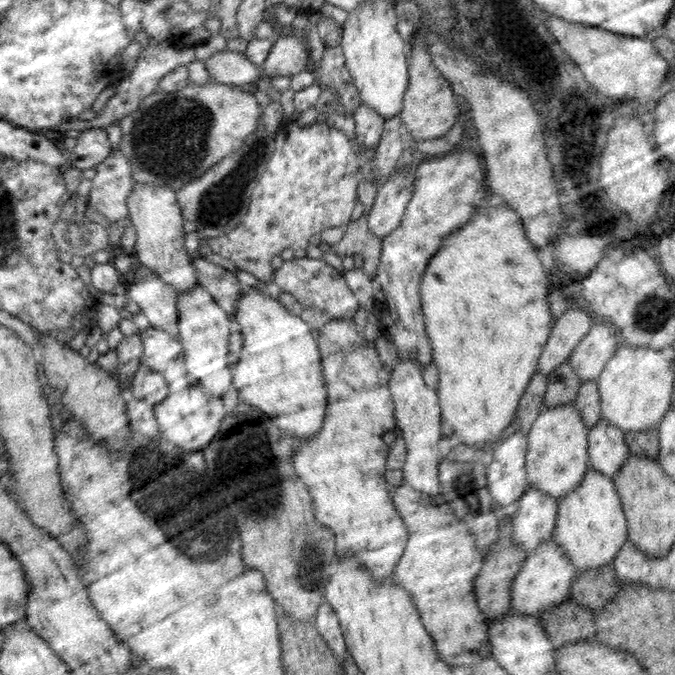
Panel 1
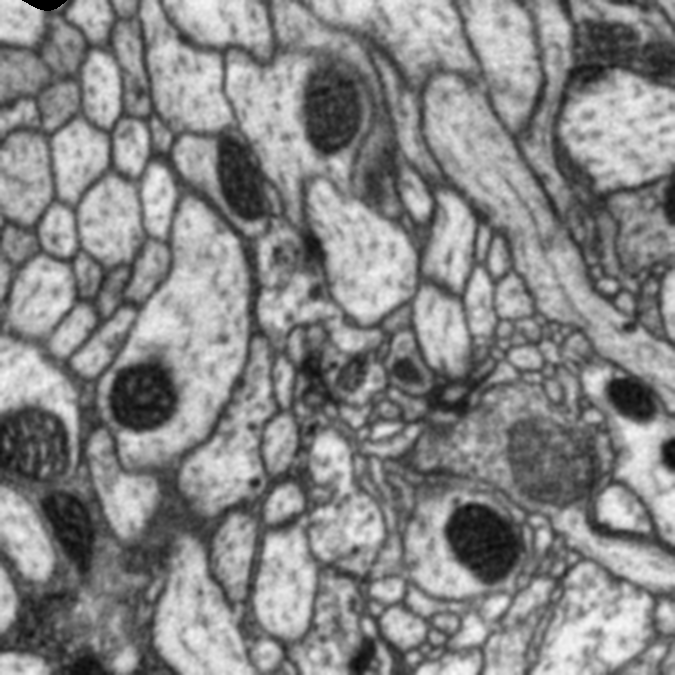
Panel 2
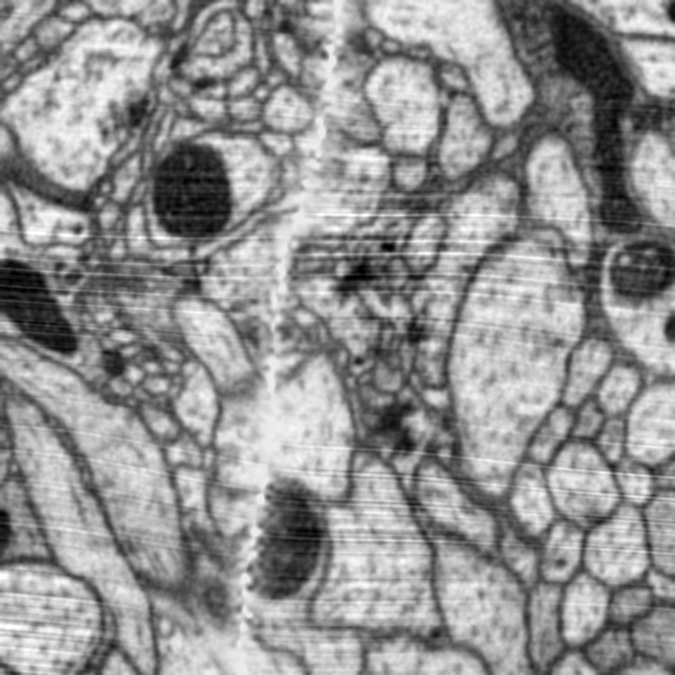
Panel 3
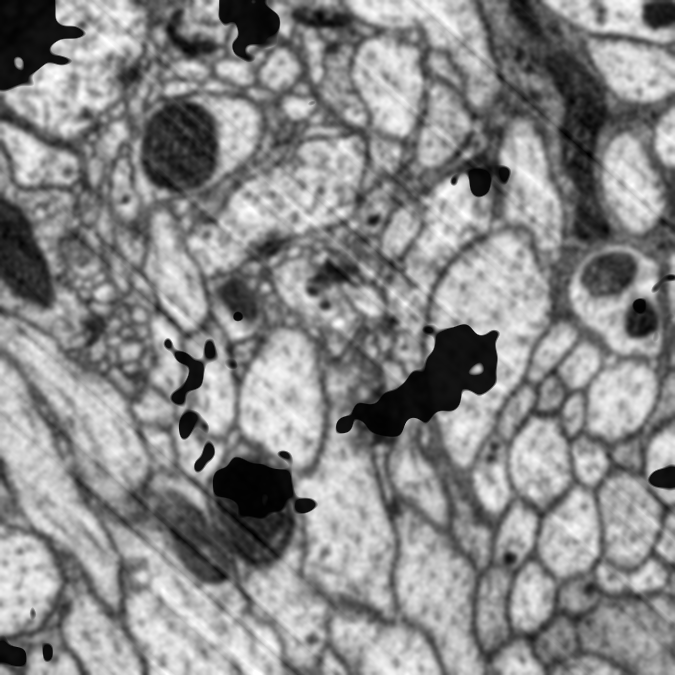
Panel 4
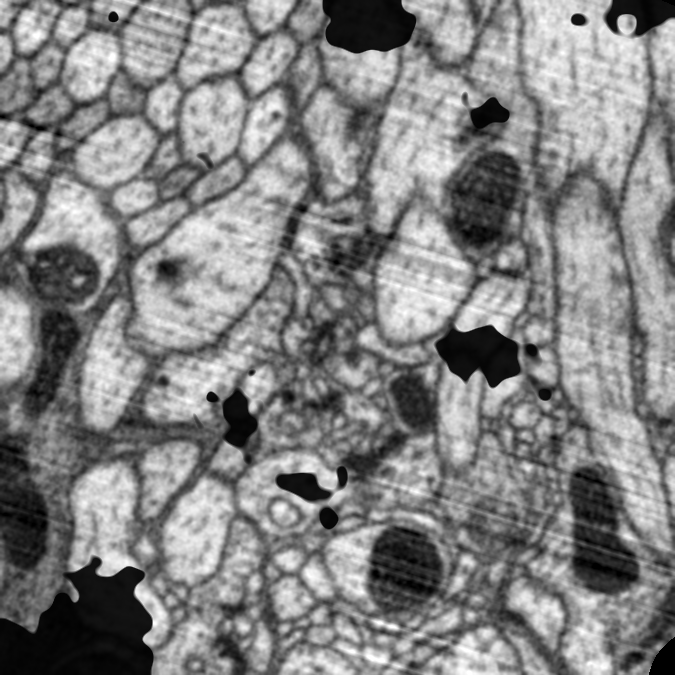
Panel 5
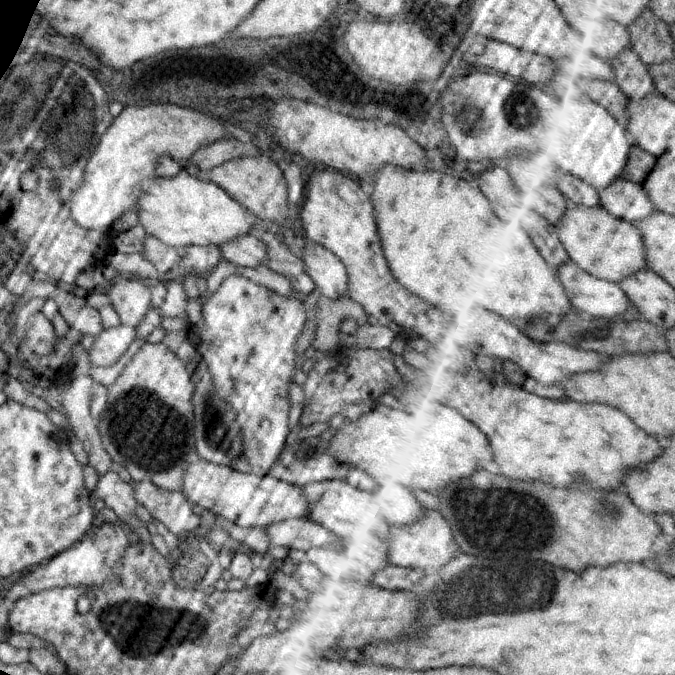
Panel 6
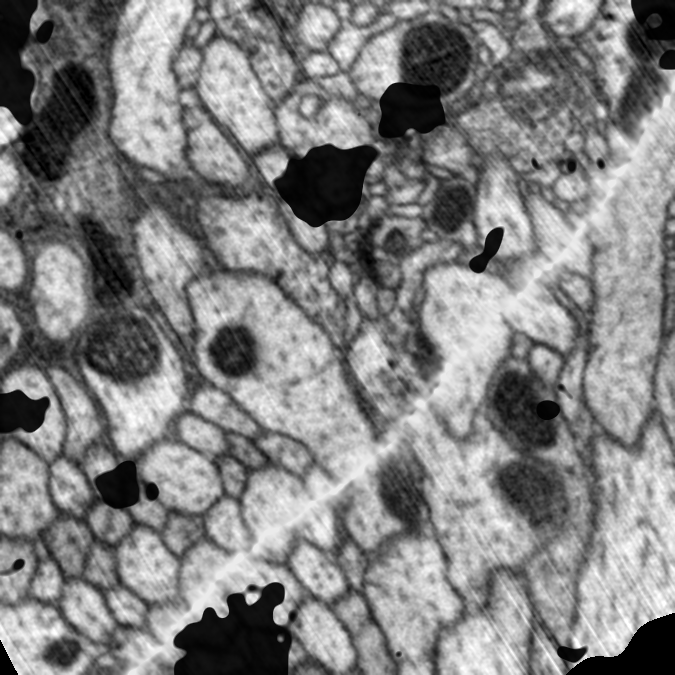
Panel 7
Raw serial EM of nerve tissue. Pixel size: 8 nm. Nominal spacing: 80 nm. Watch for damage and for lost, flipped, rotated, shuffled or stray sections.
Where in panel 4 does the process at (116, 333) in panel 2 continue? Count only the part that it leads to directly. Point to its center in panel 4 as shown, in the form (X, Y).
(561, 337)

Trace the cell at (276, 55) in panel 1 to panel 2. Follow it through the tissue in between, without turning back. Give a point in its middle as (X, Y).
(405, 630)

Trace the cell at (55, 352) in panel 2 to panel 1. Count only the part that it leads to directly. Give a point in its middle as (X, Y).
(588, 359)

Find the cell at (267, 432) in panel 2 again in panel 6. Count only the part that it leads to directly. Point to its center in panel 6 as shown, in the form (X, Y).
(327, 272)

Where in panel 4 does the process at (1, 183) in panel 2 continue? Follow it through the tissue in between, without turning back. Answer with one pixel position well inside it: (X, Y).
(632, 517)

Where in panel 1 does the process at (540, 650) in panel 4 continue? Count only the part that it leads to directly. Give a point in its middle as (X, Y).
(567, 622)

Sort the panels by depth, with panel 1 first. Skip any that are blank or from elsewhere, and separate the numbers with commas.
1, 6, 4, 3, 5, 7, 2

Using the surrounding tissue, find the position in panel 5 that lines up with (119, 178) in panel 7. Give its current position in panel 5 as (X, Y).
(72, 442)

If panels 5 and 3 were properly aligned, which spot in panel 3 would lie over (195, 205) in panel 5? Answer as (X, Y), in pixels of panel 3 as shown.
(556, 416)

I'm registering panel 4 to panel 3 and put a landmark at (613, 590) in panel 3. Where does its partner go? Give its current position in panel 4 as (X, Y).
(563, 591)

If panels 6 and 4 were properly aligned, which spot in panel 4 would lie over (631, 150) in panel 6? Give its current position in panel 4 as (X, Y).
(636, 433)

